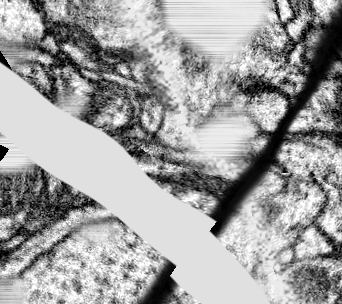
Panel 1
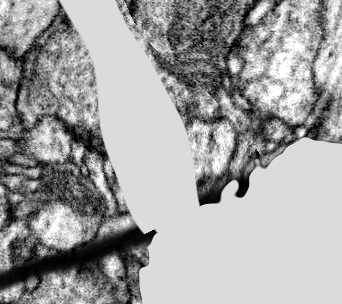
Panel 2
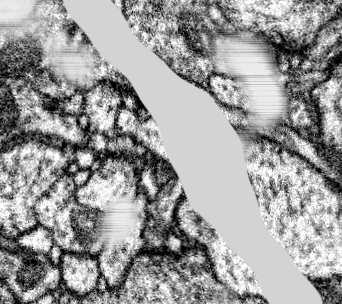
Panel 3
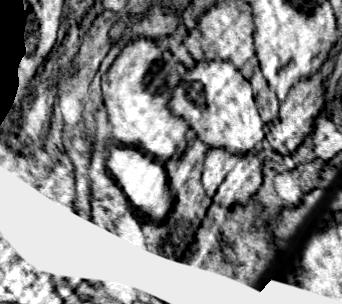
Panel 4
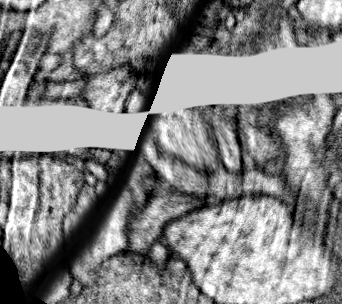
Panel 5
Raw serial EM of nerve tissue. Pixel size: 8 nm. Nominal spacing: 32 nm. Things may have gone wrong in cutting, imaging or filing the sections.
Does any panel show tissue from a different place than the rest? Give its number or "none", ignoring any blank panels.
4

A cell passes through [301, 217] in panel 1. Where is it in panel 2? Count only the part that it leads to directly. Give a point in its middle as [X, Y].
[5, 256]

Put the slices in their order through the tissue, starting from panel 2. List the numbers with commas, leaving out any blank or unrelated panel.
2, 5, 3, 1

